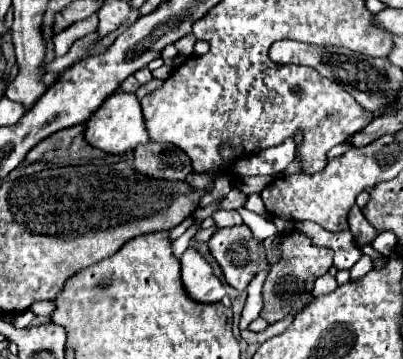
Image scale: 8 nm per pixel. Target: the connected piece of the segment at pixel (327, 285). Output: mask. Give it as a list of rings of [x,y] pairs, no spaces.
[[[325,274],[325,276],[321,276],[321,278],[315,282],[315,286],[313,286],[313,294],[315,294],[315,296],[329,294],[329,292],[333,292],[335,288],[337,288],[335,278],[333,278],[331,274]]]

